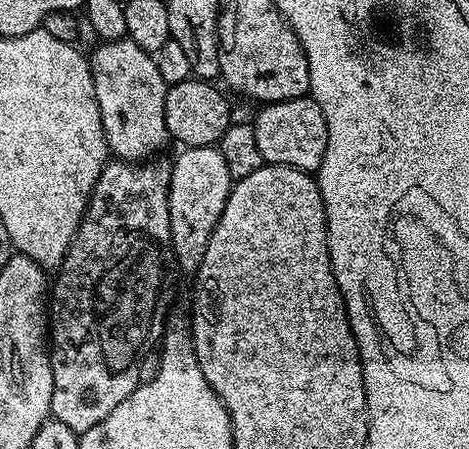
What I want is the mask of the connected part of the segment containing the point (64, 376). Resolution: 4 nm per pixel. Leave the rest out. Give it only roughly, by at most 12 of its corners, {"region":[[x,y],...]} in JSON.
{"region":[[172,159],[109,161],[50,283],[51,418],[140,386],[176,291]]}

